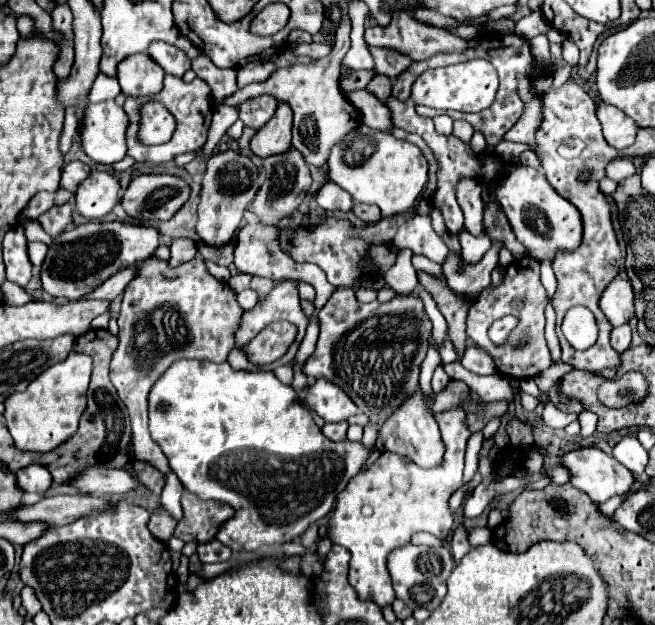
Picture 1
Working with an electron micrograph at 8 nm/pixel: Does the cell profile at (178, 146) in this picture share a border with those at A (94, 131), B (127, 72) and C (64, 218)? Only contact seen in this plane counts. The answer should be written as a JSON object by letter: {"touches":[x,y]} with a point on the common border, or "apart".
{"A":{"touches":[125,139]},"B":{"touches":[162,87]},"C":"apart"}

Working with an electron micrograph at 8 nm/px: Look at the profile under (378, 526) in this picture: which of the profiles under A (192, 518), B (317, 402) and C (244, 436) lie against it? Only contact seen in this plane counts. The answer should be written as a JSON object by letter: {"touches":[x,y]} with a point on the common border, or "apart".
{"A":"apart","B":"apart","C":{"touches":[345,487]}}

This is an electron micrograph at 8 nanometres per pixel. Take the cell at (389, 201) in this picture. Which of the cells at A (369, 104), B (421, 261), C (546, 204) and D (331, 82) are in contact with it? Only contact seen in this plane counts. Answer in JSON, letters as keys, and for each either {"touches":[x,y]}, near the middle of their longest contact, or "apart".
{"A":{"touches":[375,129]},"B":"apart","C":"apart","D":{"touches":[339,141]}}

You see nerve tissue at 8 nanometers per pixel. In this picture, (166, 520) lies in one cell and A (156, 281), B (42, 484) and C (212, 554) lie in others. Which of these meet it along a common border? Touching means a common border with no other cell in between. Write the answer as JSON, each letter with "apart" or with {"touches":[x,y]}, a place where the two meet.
{"A":{"touches":[169,513]},"B":"apart","C":"apart"}

